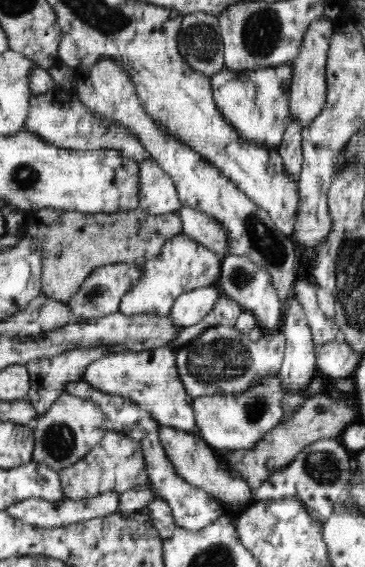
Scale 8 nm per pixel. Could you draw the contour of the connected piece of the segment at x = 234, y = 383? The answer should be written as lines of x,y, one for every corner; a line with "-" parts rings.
283,323
282,328
276,329
270,335
264,332
257,341
250,340
248,335
240,333
235,327
216,326
209,327
192,341
178,347
175,353
175,367
177,367
179,381
181,381
183,389
192,398
214,393
238,393
243,392
250,385
254,385
258,376
260,376
261,380
264,376
278,374
284,354
285,337
283,334

